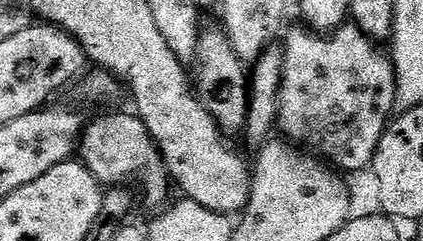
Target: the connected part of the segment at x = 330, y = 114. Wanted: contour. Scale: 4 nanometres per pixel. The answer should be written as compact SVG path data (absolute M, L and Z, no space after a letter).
M343 24L327 34L309 28L301 29L288 31L286 39L280 43L282 83L278 97L277 129L283 130L295 147L339 171L362 170L365 166L367 169L374 161L382 133L396 110L398 79L394 75L391 55L381 54L374 39L353 24Z

